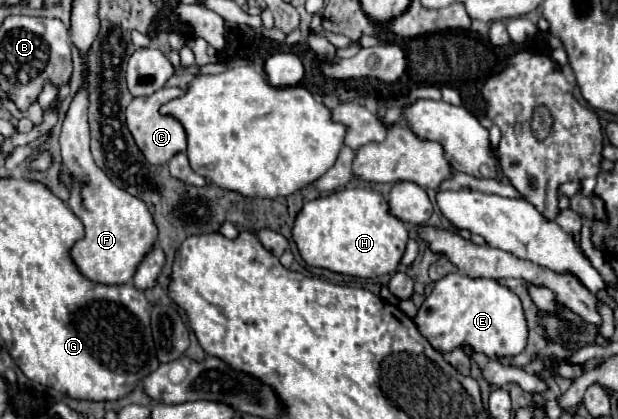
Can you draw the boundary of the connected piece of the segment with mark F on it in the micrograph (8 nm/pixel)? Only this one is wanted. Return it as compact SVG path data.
M88 83L80 85L62 121L60 151L62 151L62 165L70 175L74 175L68 205L74 211L74 215L82 219L86 229L86 237L72 247L74 263L80 267L82 275L86 275L94 283L102 285L130 283L138 265L152 251L156 243L156 225L148 207L134 195L128 195L128 191L116 187L104 175L104 171L96 167L90 155Z

